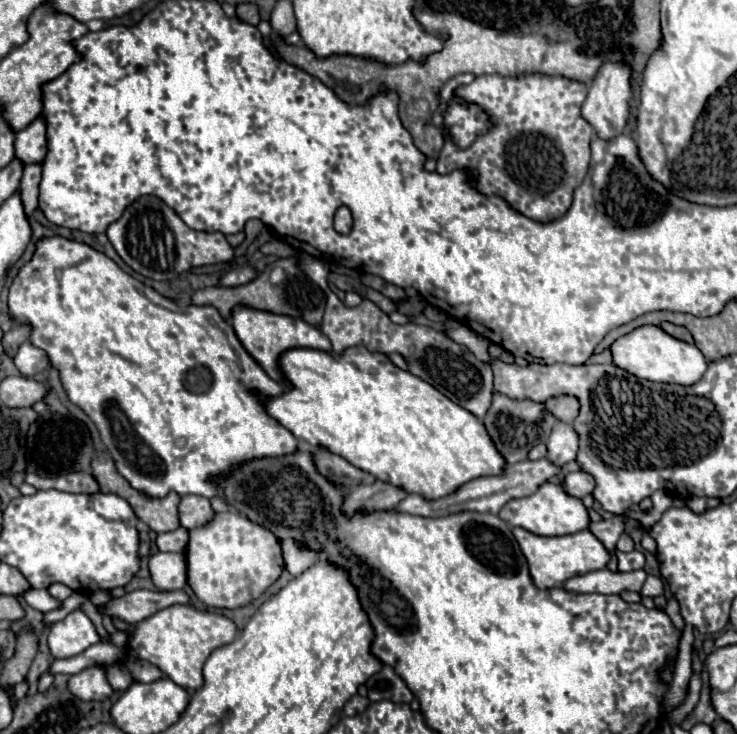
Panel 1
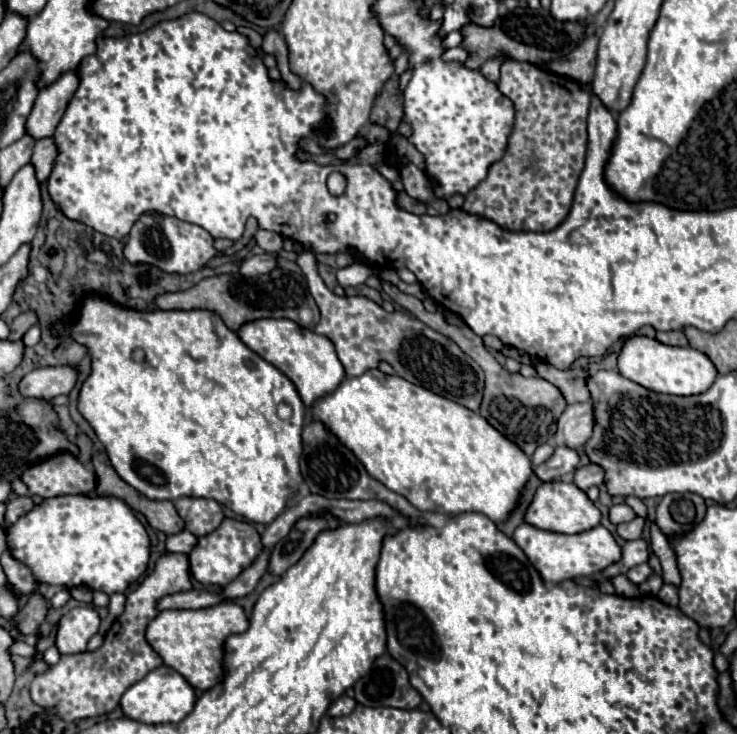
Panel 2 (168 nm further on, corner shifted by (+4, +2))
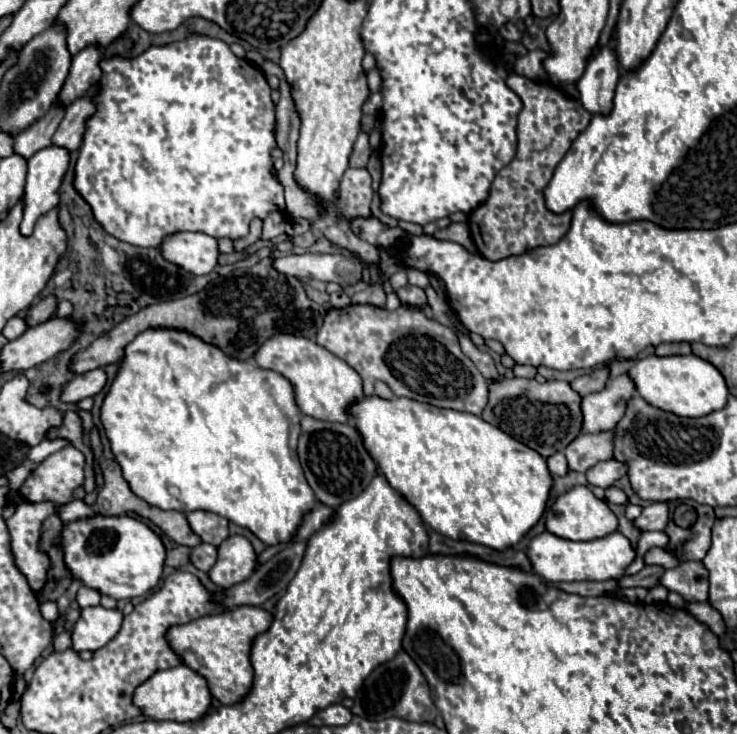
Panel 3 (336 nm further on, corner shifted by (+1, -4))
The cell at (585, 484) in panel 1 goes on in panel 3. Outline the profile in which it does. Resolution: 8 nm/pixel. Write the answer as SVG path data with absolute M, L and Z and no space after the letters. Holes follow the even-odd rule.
M611 458L611 460L599 462L593 468L589 468L587 470L587 480L589 480L591 486L609 488L613 482L617 482L625 474L627 474L627 464Z

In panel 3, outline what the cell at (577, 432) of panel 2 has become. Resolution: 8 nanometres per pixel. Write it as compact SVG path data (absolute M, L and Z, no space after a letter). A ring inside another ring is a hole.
M627 374L609 380L603 390L583 398L583 430L601 432L613 430L623 418L627 402L635 396L635 384Z

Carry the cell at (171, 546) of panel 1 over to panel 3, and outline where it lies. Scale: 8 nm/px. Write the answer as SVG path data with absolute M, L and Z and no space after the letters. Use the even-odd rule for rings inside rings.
M201 544L201 546L193 548L191 560L193 560L195 568L207 572L215 564L215 560L217 560L217 546L213 546L213 544Z

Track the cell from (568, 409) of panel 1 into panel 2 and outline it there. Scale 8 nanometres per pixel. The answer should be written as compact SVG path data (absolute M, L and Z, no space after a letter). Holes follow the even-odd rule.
M536 362L534 370L538 372L540 378L554 384L568 404L588 402L588 388L584 386L584 374L588 374L586 370L562 372L562 370L558 370L558 368L554 368L552 364L546 364L546 362Z

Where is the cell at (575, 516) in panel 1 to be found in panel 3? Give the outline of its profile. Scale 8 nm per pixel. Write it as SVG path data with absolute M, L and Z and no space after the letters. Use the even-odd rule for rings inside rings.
M575 486L573 490L559 496L545 518L547 518L547 530L567 540L597 540L617 530L617 516L611 512L605 500L593 496L589 486Z

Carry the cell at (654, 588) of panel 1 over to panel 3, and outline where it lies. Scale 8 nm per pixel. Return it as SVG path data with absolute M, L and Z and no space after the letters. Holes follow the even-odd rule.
M651 548L645 552L643 560L645 560L645 564L659 564L659 566L667 568L667 566L671 566L671 560L667 556L673 556L673 554L667 552L665 548Z

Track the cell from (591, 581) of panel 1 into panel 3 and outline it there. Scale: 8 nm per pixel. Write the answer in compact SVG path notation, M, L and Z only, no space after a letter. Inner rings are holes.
M685 560L681 566L665 570L661 584L679 592L687 602L707 602L709 596L709 572L701 562Z

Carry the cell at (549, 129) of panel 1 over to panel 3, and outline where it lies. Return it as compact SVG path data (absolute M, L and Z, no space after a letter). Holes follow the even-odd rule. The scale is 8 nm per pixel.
M509 74L507 86L523 102L517 126L517 154L505 168L497 172L489 198L469 214L469 230L477 252L491 262L507 256L519 256L539 246L557 244L565 236L571 224L571 212L549 212L545 208L543 188L549 184L555 166L565 156L571 142L587 128L591 120L591 112L585 112L579 100L567 96L557 86L533 82L519 74Z

